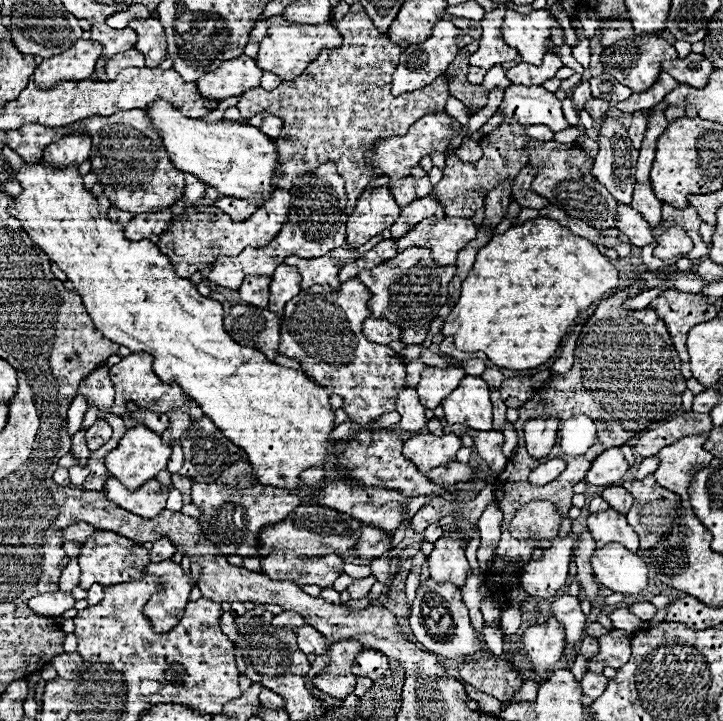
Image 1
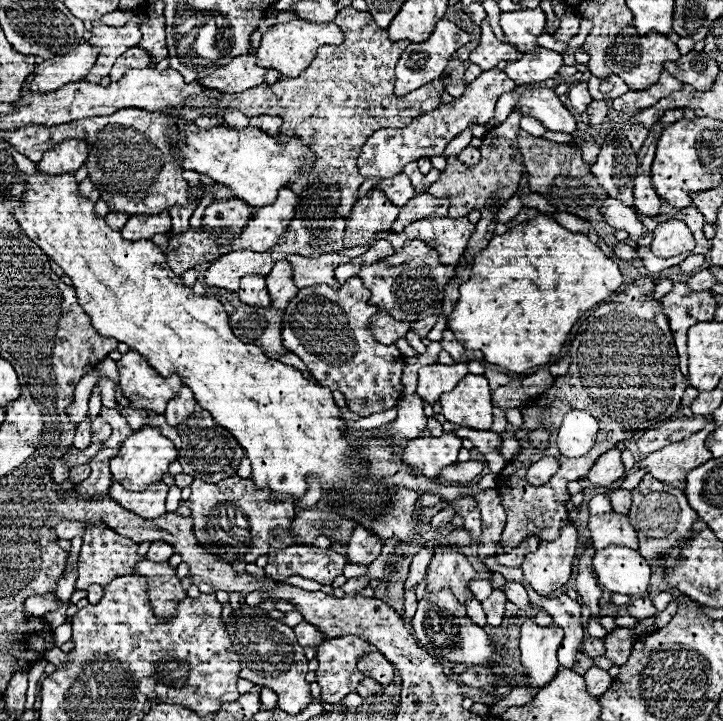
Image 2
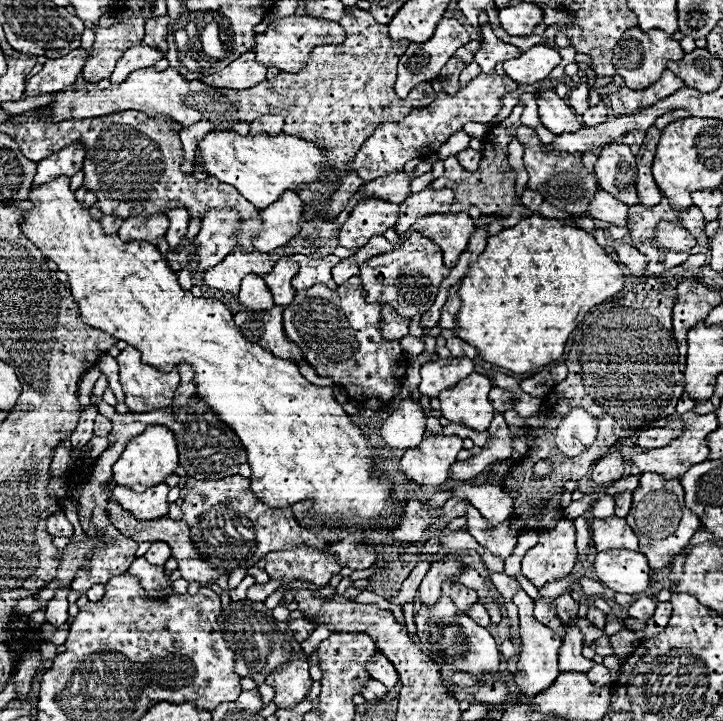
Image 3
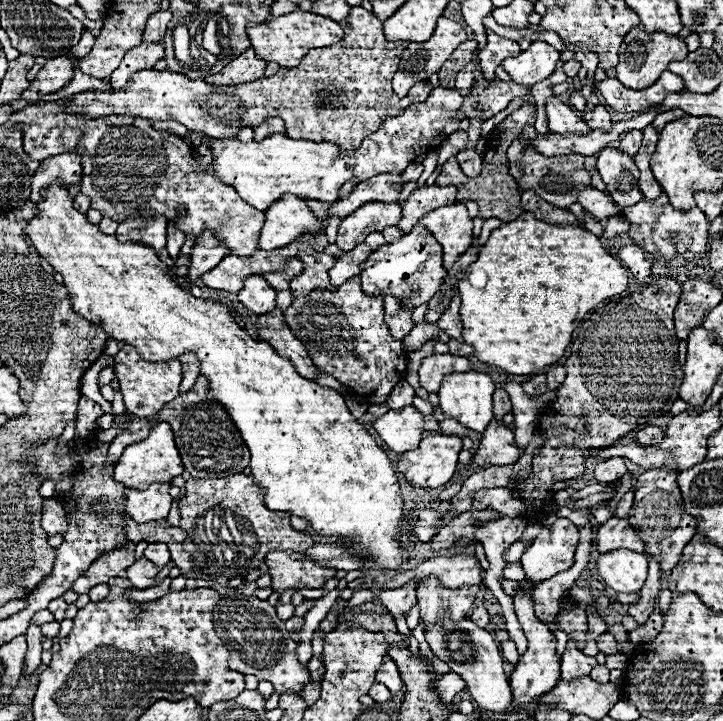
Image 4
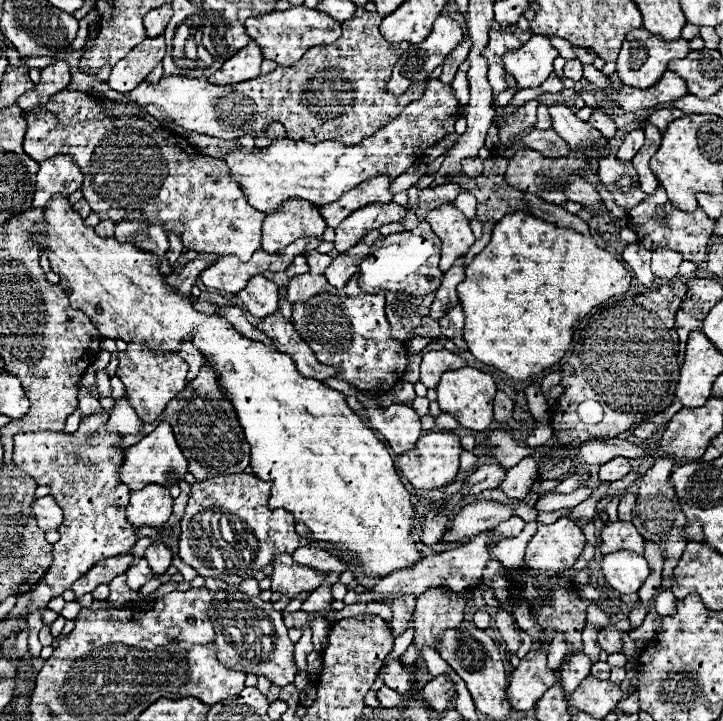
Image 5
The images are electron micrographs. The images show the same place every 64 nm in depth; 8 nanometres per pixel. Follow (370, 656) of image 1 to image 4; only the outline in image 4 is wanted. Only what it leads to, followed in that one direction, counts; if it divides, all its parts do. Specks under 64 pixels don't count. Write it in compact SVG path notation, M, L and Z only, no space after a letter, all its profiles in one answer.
M388 656L382 658L382 664L380 664L380 668L376 670L376 682L382 682L382 684L384 684L390 692L394 692L394 694L404 688L402 678L400 678L400 672L398 672L396 664L394 664Z

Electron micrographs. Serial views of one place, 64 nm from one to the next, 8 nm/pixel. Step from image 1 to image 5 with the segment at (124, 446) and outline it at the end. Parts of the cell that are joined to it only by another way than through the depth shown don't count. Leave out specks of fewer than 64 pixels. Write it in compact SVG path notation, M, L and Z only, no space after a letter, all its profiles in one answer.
M160 422L146 438L142 438L140 442L136 442L134 446L126 448L124 452L124 462L118 470L120 480L130 488L130 490L142 490L148 484L162 484L162 486L174 486L180 480L184 480L186 470L186 460L180 454L180 448L174 440L172 434L172 426L168 422Z

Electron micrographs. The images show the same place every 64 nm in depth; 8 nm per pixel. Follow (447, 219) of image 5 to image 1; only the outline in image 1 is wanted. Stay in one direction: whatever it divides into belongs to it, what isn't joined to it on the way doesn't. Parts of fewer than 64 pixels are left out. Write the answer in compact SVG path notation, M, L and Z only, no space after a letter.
M440 218L426 220L420 226L414 226L404 238L396 240L398 250L406 250L410 246L420 246L432 250L434 262L454 264L456 254L476 238L476 226L470 218Z

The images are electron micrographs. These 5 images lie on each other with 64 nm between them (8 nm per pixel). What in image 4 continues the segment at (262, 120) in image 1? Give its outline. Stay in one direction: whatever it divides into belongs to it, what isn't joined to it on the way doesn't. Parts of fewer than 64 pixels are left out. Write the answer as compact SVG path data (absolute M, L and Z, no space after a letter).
M266 118L260 126L254 128L254 138L260 140L268 134L280 134L284 132L284 120L282 118Z

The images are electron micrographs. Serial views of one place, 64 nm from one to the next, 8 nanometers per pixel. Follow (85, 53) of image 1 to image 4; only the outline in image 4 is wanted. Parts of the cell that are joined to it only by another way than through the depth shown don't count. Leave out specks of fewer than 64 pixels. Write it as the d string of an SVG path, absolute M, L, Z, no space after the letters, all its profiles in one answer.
M66 54L60 58L52 58L44 64L44 68L30 82L30 88L22 94L24 100L38 100L44 94L52 94L70 84L74 76L74 56Z

